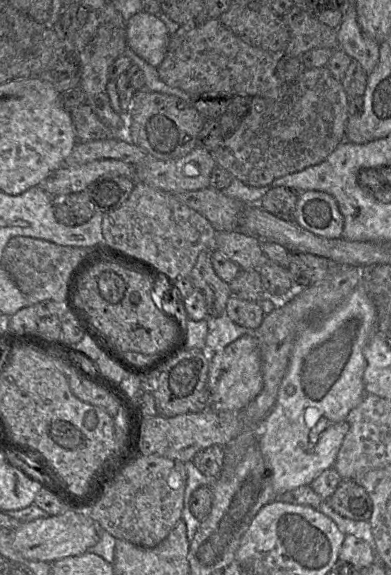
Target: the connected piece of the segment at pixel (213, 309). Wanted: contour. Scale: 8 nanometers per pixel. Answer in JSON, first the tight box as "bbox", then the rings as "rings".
{"bbox":[189,248,231,317],"rings":[[[213,248],[201,251],[189,278],[194,288],[200,290],[205,298],[207,315],[218,317],[226,313],[231,291],[229,283],[216,274],[212,265],[212,255]]]}

